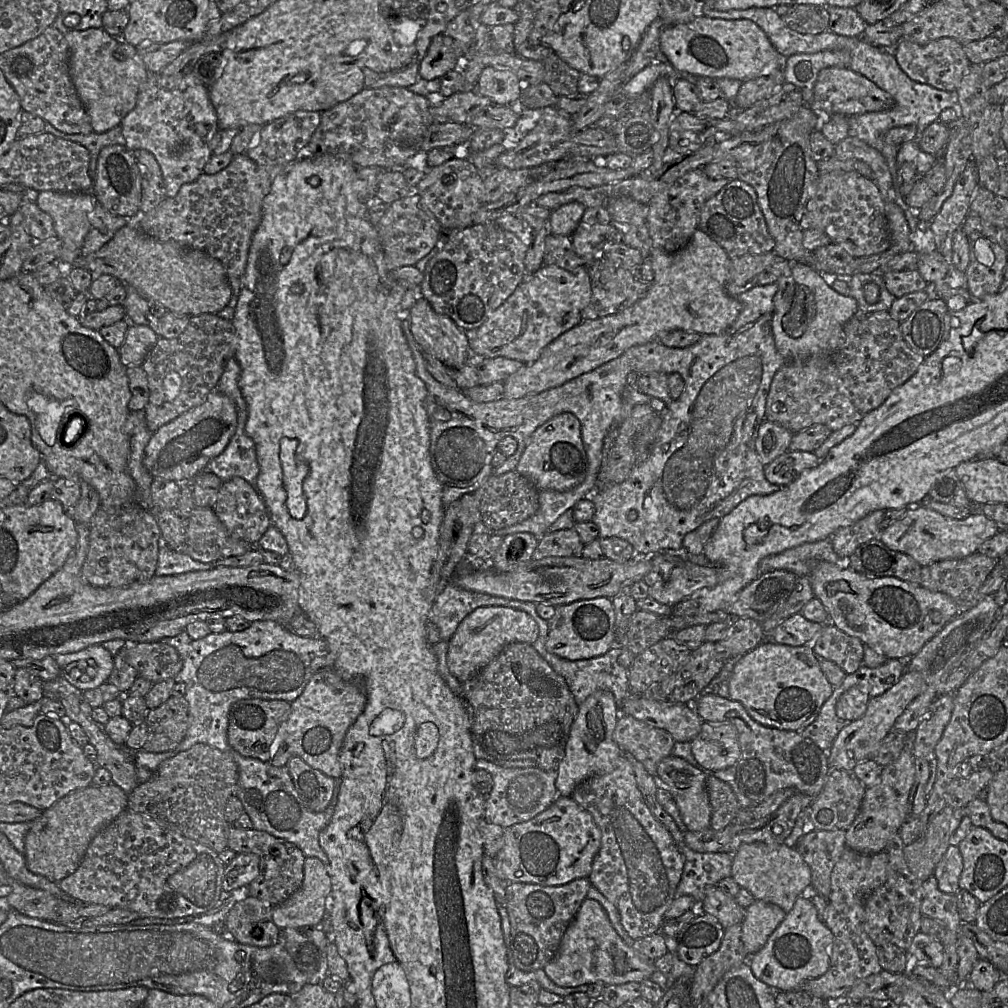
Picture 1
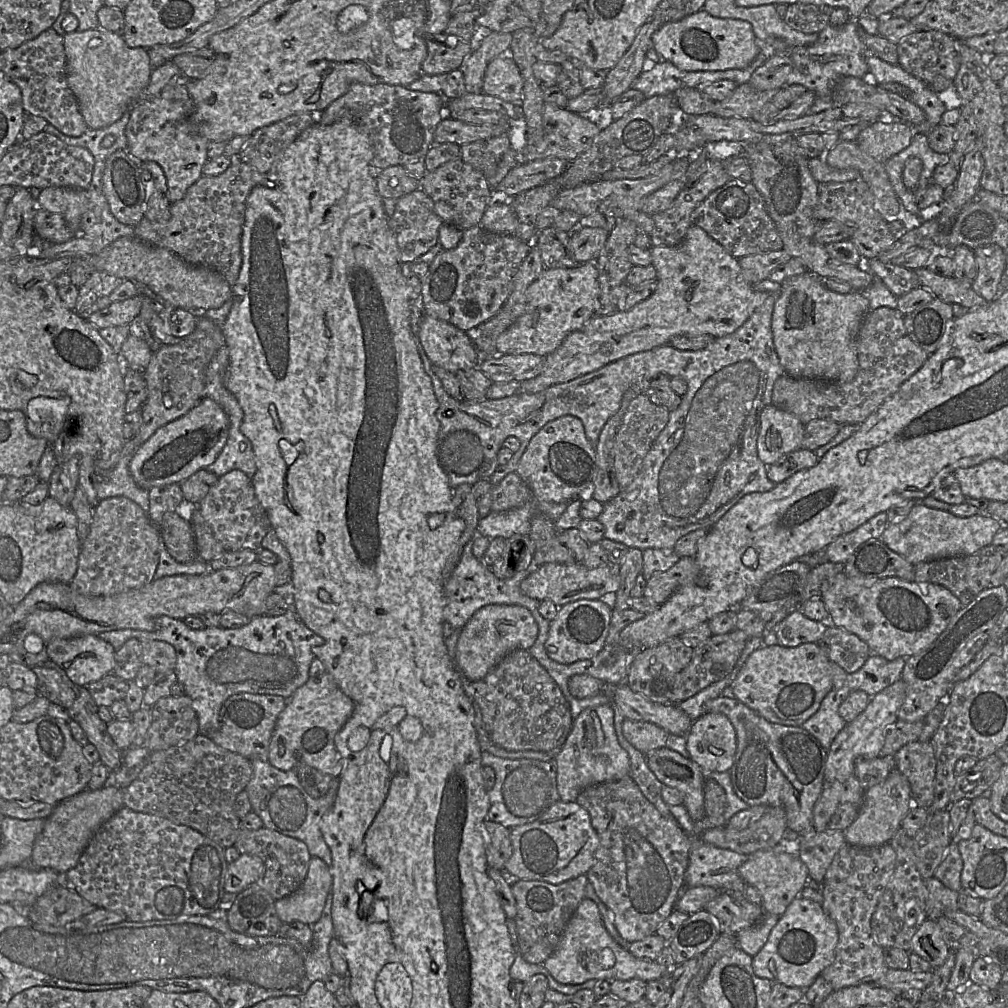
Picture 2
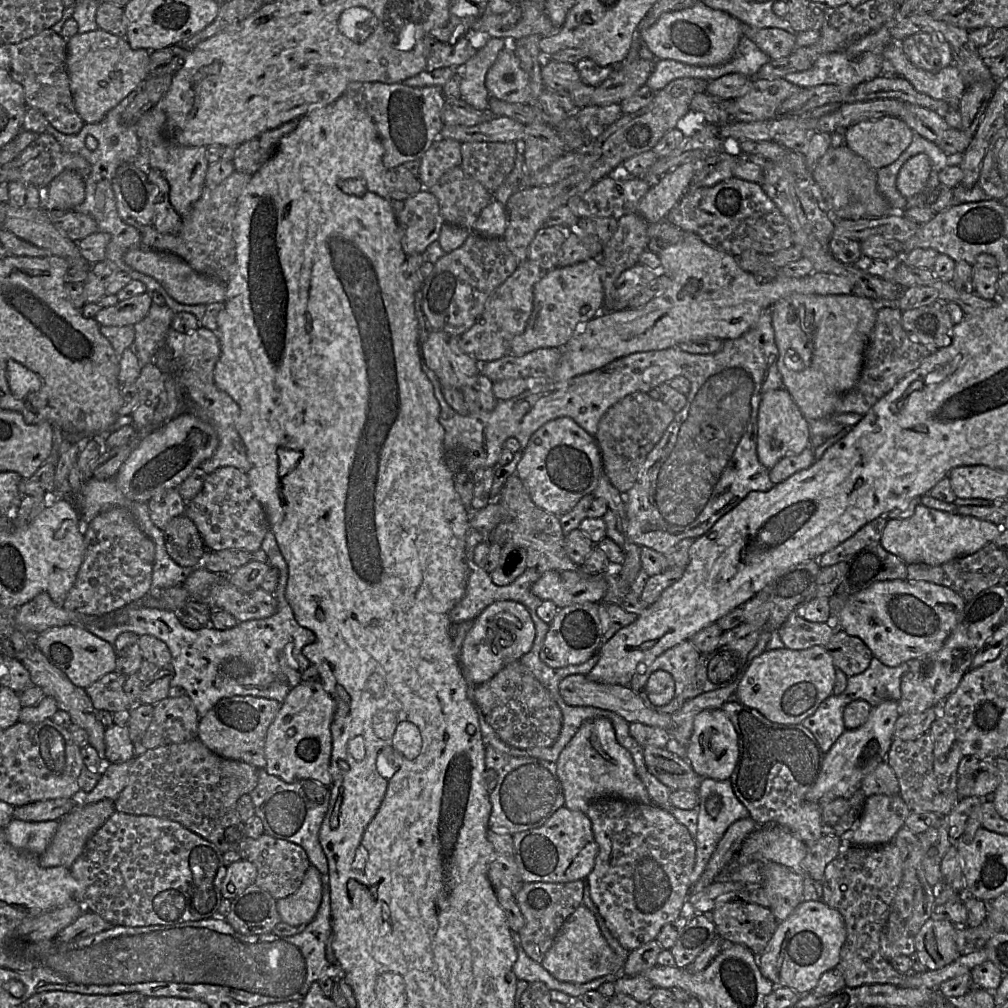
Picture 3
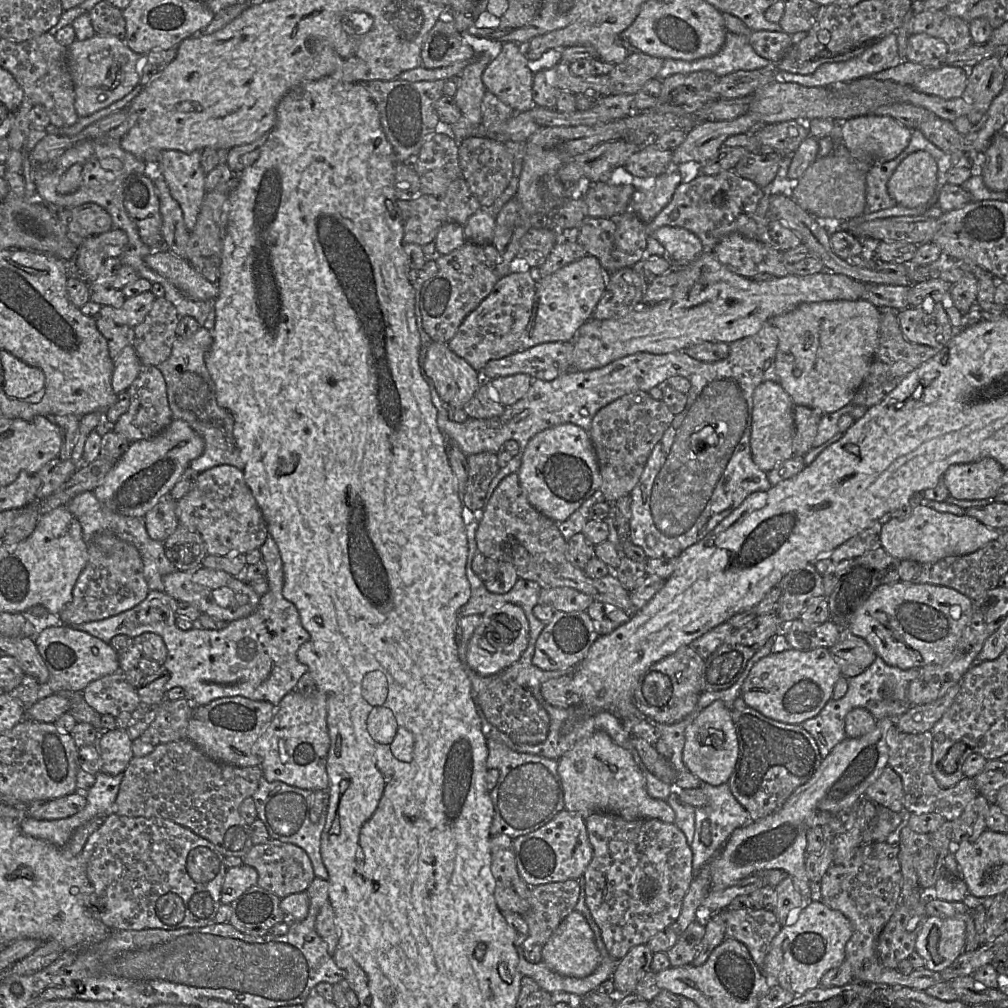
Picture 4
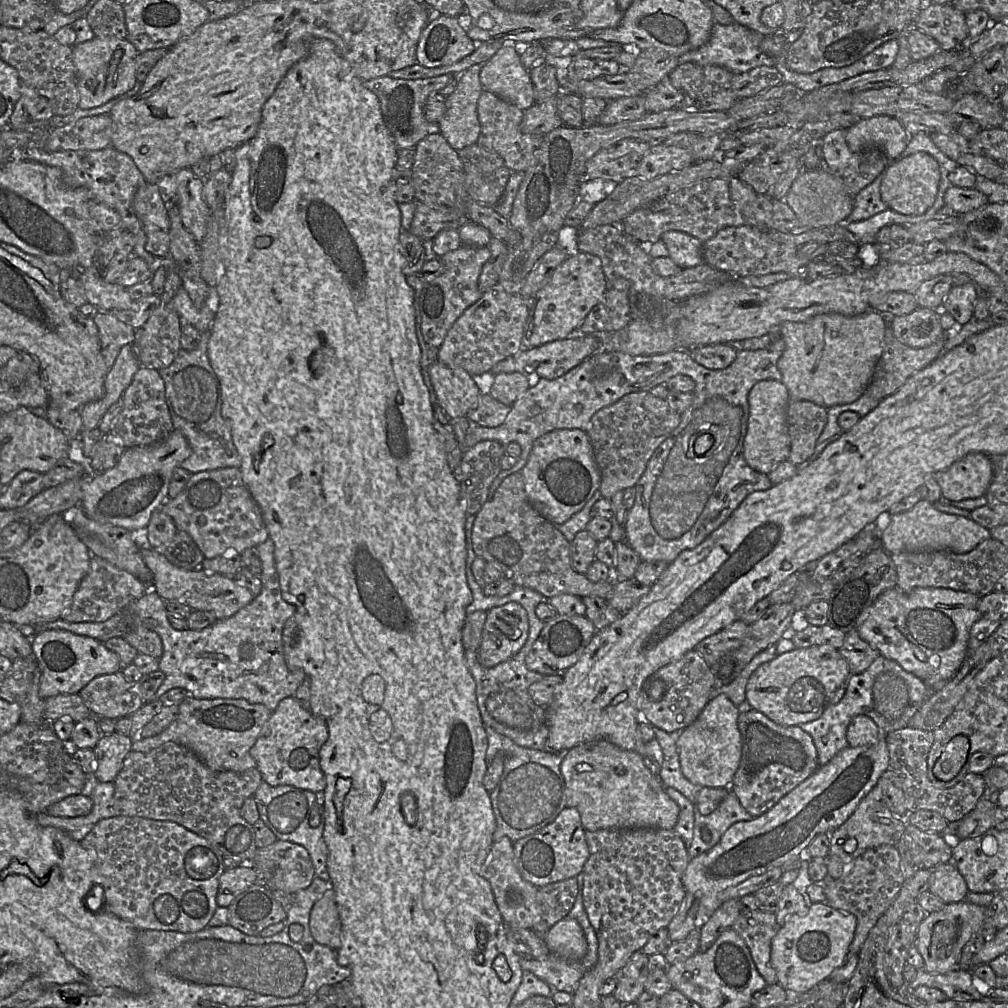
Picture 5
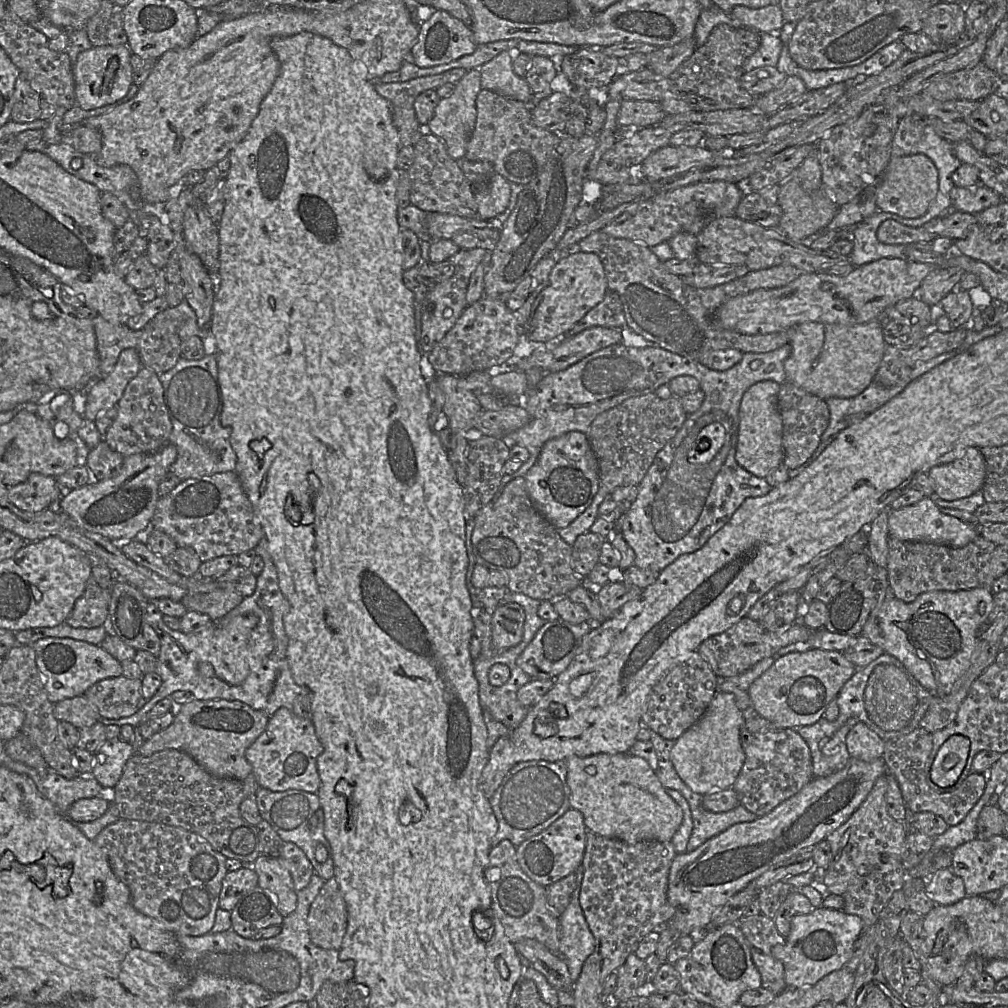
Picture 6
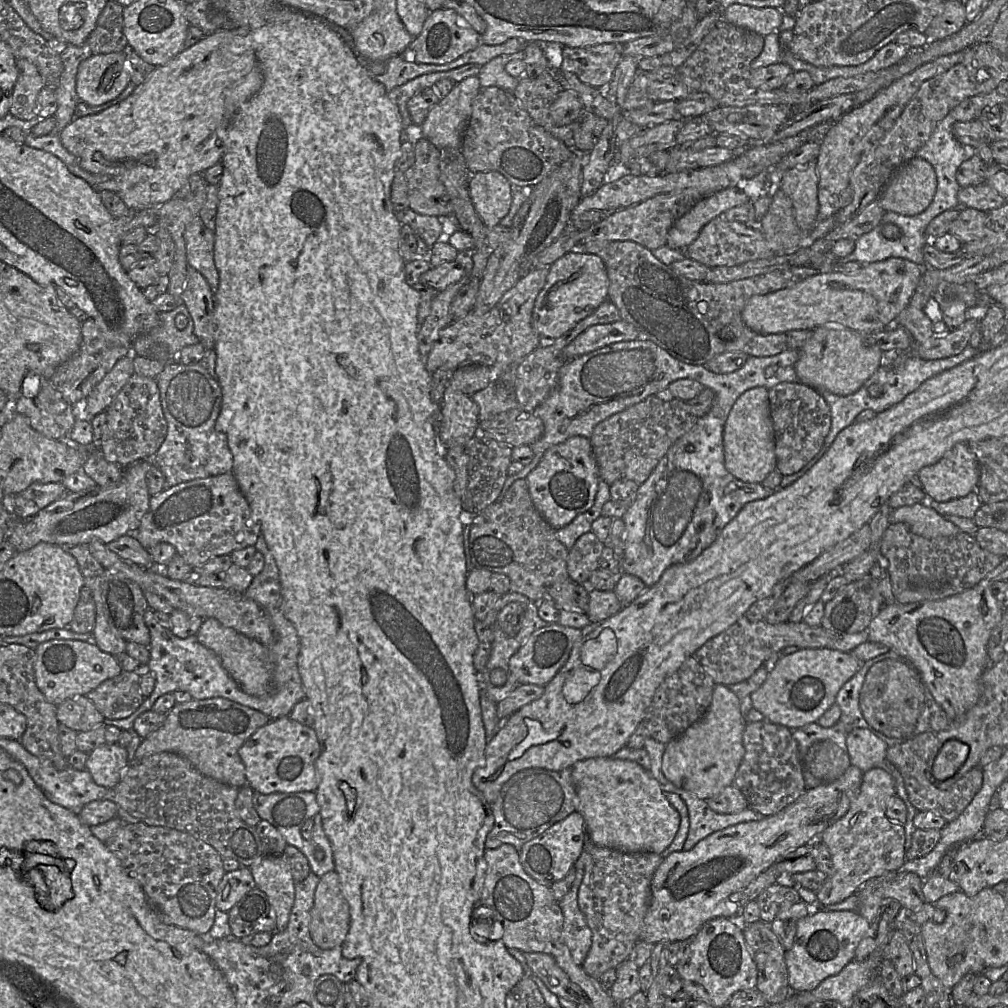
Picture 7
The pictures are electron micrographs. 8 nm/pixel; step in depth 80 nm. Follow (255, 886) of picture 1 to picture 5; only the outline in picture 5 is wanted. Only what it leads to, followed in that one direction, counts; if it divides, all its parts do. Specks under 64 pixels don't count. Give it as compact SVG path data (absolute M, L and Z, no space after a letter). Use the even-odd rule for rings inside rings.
M277 839L265 848L257 848L250 864L258 871L259 882L261 882L261 878L265 877L266 886L284 894L294 895L299 890L307 888L316 876L308 851L291 841Z

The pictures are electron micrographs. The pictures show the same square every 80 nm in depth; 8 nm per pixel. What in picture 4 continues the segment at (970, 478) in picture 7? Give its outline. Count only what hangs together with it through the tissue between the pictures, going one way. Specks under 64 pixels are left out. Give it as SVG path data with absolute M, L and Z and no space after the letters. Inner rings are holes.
M995 459L951 465L942 480L957 500L993 500L1001 486L1004 468Z

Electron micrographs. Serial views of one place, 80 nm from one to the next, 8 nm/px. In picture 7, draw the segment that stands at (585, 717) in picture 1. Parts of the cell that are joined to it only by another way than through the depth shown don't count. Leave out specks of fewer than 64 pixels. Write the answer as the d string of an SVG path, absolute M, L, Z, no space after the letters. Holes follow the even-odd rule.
M598 757L578 761L571 767L571 769L573 784L578 797L577 812L581 813L584 817L586 825L586 839L588 838L593 844L599 847L619 850L626 853L651 852L656 854L667 854L667 850L673 842L680 827L680 814L667 800L659 782L653 778L648 771L636 762L616 759L614 757Z

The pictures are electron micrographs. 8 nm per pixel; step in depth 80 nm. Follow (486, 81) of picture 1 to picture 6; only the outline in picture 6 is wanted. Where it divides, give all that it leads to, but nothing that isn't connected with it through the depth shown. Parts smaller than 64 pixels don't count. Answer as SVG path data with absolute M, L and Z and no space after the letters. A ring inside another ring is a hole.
M503 51L480 68L482 89L531 103L533 92L524 77L513 71L513 58L509 51Z

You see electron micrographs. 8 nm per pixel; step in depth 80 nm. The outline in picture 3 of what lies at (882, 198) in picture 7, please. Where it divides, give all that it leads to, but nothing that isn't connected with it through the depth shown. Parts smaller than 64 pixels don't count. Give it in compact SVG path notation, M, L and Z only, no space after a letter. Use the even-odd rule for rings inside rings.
M920 153L909 158L897 176L897 189L906 199L911 198L924 188L931 169L931 160L926 154Z

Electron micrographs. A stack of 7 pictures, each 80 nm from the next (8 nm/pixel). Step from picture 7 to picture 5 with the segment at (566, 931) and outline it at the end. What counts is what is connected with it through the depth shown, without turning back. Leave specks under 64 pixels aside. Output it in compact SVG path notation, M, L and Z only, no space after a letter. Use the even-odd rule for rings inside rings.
M580 872L576 877L578 884L578 893L573 907L569 911L566 917L575 919L581 926L585 939L587 942L587 952L586 955L578 961L565 960L554 954L549 954L544 959L532 959L532 958L522 958L520 959L520 965L522 970L526 970L537 976L539 979L546 982L552 990L554 991L564 991L574 995L578 988L579 981L583 975L590 970L596 963L598 958L598 940L595 930L593 929L586 910L583 905L583 887L584 887L584 873Z

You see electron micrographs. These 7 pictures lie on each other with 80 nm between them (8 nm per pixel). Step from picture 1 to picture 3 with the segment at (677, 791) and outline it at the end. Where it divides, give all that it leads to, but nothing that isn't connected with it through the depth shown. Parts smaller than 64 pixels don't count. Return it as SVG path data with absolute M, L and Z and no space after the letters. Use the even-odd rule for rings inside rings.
M655 746L644 747L643 756L648 771L672 791L698 791L702 777L686 759Z

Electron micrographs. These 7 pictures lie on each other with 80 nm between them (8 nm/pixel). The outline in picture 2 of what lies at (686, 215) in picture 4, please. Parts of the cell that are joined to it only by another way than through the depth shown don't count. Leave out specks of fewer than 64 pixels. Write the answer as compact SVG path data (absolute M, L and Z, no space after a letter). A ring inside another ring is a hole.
M729 179L699 204L691 220L736 259L783 249L782 239L768 214L765 201L752 182Z

